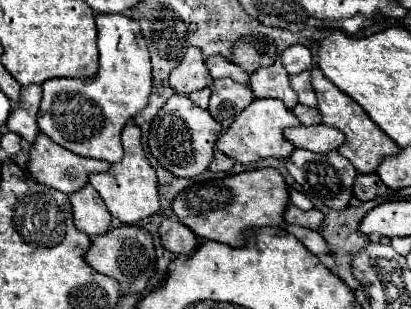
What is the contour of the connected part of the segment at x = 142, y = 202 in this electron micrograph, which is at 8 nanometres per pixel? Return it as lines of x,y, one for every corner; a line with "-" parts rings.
128,123
122,129
122,145
124,145
124,157
118,163
112,163
110,169
104,171
104,173
92,173
88,177
90,177
90,185
104,199
110,215
120,219
124,225
132,225
140,219
146,219
146,217
154,215
160,209
158,179
156,179
156,173
150,167
148,159
142,151
140,129
134,123

